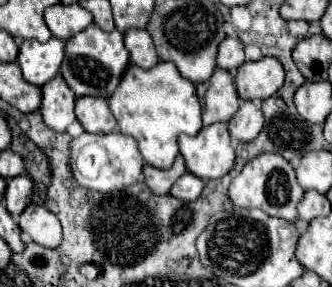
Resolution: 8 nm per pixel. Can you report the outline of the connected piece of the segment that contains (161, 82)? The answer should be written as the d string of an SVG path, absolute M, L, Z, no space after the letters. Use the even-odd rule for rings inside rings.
M161 61L153 69L129 65L113 97L109 97L109 109L117 119L119 131L135 137L143 159L159 169L169 169L169 165L173 165L179 155L177 137L181 133L195 135L203 127L201 103L195 85L181 77L177 67L169 61Z

